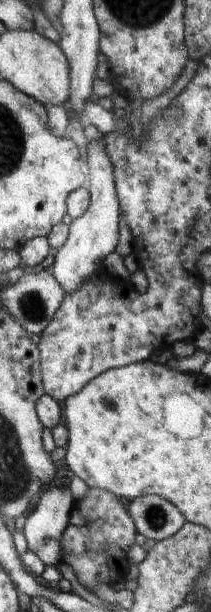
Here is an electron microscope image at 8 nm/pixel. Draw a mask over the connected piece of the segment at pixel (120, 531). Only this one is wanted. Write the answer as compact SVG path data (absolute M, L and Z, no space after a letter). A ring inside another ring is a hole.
M88 488L85 496L82 496L71 509L65 525L62 539L60 540L60 560L68 564L73 570L79 584L91 594L101 586L108 584L110 587L118 581L126 580L125 574L129 564L127 550L135 544L136 526L128 513L128 508L121 503L121 499L112 492L100 488Z

